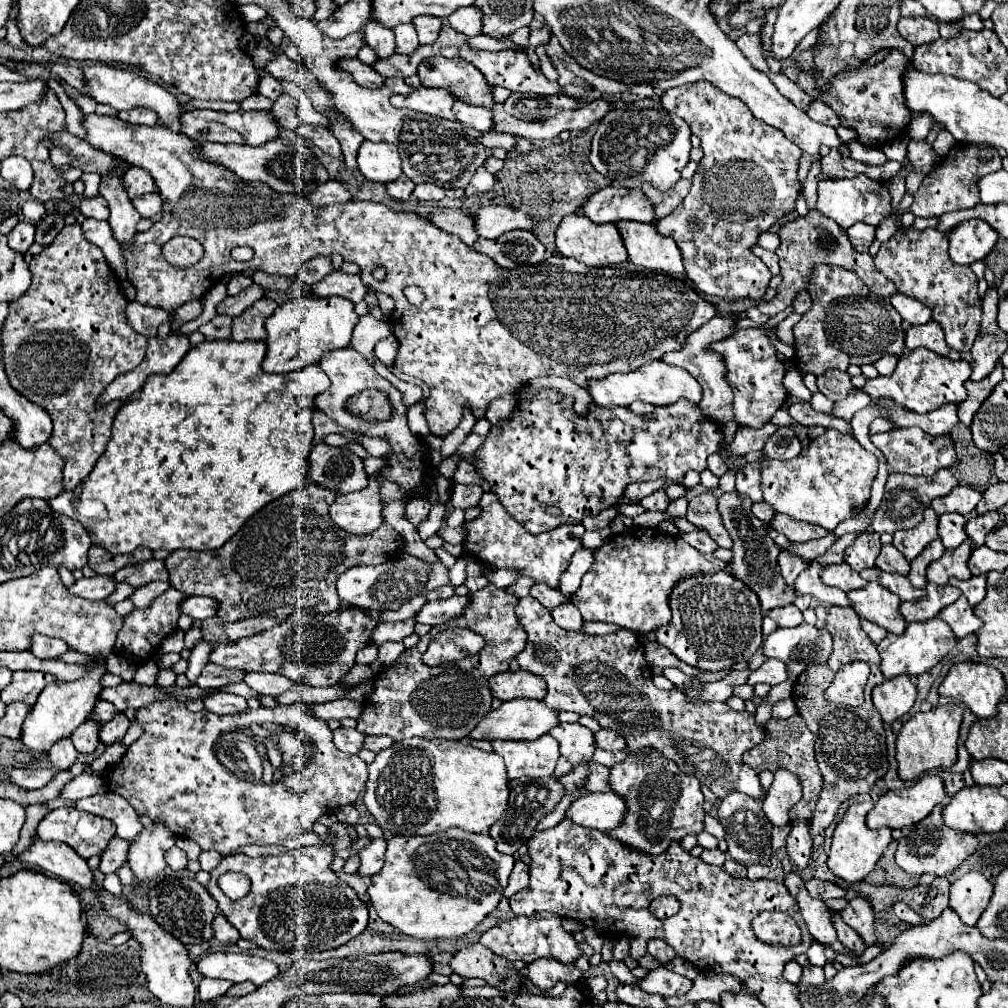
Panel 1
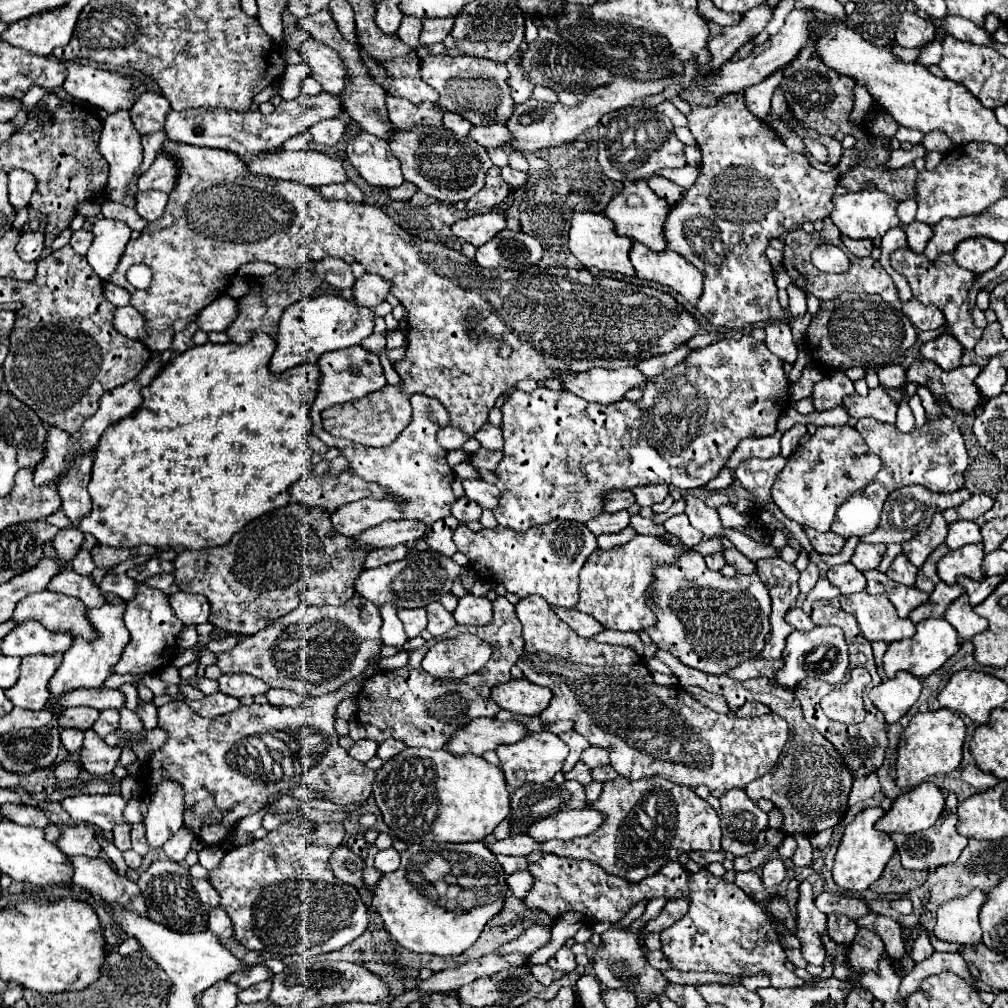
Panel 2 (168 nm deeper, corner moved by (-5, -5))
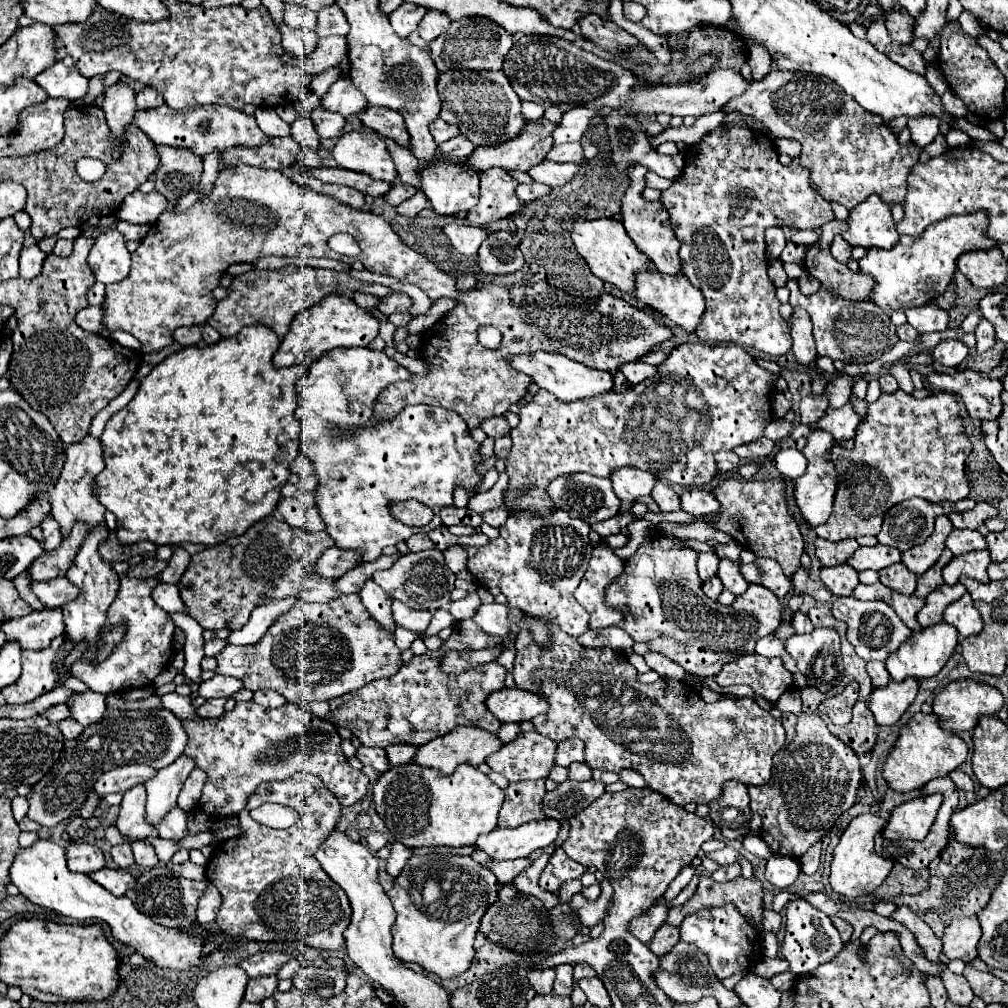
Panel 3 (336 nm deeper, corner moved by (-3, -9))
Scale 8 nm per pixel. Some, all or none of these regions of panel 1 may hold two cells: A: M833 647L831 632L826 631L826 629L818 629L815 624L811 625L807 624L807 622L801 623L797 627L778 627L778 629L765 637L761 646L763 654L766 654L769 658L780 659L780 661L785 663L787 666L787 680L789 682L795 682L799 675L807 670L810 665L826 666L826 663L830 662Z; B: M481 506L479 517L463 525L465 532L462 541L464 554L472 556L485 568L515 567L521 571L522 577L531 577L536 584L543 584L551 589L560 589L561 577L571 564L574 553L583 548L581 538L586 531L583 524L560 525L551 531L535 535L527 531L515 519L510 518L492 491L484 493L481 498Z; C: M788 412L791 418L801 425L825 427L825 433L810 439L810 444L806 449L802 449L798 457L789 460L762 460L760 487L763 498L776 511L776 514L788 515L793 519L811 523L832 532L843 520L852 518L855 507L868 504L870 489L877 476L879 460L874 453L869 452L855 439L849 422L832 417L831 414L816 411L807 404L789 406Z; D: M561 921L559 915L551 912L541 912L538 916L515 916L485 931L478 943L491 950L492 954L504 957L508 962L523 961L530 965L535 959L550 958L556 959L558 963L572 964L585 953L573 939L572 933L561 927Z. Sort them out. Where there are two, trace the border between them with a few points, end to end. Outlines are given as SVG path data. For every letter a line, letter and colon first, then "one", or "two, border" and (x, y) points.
A: one
B: one
C: two, border (825, 428), (834, 427), (842, 431), (850, 431)
D: one

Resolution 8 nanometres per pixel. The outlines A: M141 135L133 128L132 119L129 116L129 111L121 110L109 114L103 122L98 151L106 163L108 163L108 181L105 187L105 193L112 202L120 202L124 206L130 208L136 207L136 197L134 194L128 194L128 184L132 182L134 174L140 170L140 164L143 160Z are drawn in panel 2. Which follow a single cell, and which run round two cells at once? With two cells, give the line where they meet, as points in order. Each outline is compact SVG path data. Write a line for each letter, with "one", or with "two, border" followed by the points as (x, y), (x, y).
A: one

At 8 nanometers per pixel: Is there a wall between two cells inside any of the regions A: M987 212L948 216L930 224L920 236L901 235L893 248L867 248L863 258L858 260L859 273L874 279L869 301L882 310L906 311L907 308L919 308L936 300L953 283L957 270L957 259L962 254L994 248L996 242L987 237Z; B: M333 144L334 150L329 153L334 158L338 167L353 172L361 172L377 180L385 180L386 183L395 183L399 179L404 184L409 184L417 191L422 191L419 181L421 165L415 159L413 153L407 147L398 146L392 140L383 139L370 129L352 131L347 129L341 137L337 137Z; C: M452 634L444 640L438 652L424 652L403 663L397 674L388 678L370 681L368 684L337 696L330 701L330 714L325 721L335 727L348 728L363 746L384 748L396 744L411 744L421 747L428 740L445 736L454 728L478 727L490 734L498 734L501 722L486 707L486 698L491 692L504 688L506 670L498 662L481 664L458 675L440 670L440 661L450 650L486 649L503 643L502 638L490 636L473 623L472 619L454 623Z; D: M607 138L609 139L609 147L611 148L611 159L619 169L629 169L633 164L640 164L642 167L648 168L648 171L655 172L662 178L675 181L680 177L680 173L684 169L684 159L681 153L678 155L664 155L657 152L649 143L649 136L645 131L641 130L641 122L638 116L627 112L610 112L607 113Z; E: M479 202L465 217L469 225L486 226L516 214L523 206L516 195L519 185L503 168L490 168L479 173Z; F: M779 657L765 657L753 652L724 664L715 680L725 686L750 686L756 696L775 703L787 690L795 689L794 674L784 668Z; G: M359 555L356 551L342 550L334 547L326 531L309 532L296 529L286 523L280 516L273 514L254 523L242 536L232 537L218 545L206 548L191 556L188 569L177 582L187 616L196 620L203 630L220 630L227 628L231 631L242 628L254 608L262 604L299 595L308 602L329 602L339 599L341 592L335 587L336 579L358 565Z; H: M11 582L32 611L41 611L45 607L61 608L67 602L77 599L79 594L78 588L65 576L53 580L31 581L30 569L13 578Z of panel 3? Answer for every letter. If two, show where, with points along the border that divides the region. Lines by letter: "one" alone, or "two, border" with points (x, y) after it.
A: one
B: two, border (385, 139), (385, 144), (398, 178)
C: one
D: one
E: one
F: one
G: two, border (333, 547), (327, 547), (319, 555), (314, 564), (313, 571), (318, 576), (335, 579)
H: two, border (31, 581), (29, 585), (31, 591), (45, 606)

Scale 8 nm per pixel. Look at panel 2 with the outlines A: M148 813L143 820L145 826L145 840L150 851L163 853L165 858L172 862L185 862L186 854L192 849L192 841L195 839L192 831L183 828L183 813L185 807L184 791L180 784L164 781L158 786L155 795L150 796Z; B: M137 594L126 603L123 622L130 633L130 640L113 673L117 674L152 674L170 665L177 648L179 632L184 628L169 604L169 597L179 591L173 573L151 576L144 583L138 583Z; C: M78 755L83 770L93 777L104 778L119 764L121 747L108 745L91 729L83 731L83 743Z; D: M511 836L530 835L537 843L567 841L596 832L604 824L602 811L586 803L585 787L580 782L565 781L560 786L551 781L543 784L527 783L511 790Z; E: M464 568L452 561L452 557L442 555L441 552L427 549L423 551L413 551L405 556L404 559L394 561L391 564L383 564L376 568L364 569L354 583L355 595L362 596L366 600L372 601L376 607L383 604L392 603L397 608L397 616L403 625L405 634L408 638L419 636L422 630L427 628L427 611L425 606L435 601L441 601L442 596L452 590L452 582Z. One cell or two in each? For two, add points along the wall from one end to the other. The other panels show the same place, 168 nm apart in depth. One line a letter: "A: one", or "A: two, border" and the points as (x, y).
A: two, border (182, 827), (163, 844), (161, 852)
B: two, border (143, 583), (158, 589), (168, 597)
C: one
D: two, border (586, 805), (578, 808), (558, 810), (549, 815), (541, 816), (527, 830), (528, 834)
E: two, border (424, 607), (400, 607), (397, 609)

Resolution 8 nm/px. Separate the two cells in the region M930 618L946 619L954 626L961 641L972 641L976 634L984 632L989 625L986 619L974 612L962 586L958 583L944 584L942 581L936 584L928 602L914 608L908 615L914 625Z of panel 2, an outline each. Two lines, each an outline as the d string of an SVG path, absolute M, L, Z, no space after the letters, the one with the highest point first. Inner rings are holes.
M938 582L934 591L929 595L928 602L914 608L908 615L908 619L913 624L918 624L922 620L930 618L943 618L948 606L957 600L959 596L965 596L965 591L958 583L949 585L944 582Z
M967 595L959 596L948 606L944 619L954 626L961 641L972 641L976 634L984 632L989 625L986 619L974 612Z

